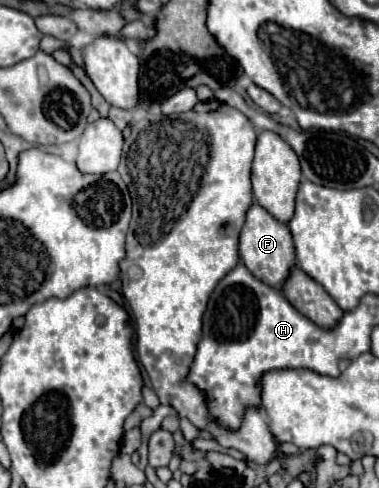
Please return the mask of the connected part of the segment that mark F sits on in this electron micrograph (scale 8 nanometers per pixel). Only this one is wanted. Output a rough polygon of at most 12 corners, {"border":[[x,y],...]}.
{"border":[[252,203],[242,263],[276,289],[296,263],[288,227]]}

